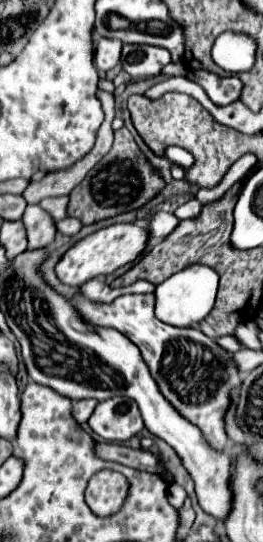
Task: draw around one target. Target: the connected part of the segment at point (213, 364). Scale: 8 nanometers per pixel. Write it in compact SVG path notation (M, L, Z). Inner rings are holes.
M75 294L71 296L71 304L85 324L97 328L115 328L125 334L141 350L141 356L149 366L161 394L185 420L201 430L203 438L213 450L223 452L227 444L223 414L229 406L231 390L241 386L237 366L229 352L217 346L211 338L203 336L199 328L169 328L169 324L161 324L161 320L153 316L151 294L119 296L109 304L91 302L85 296Z

